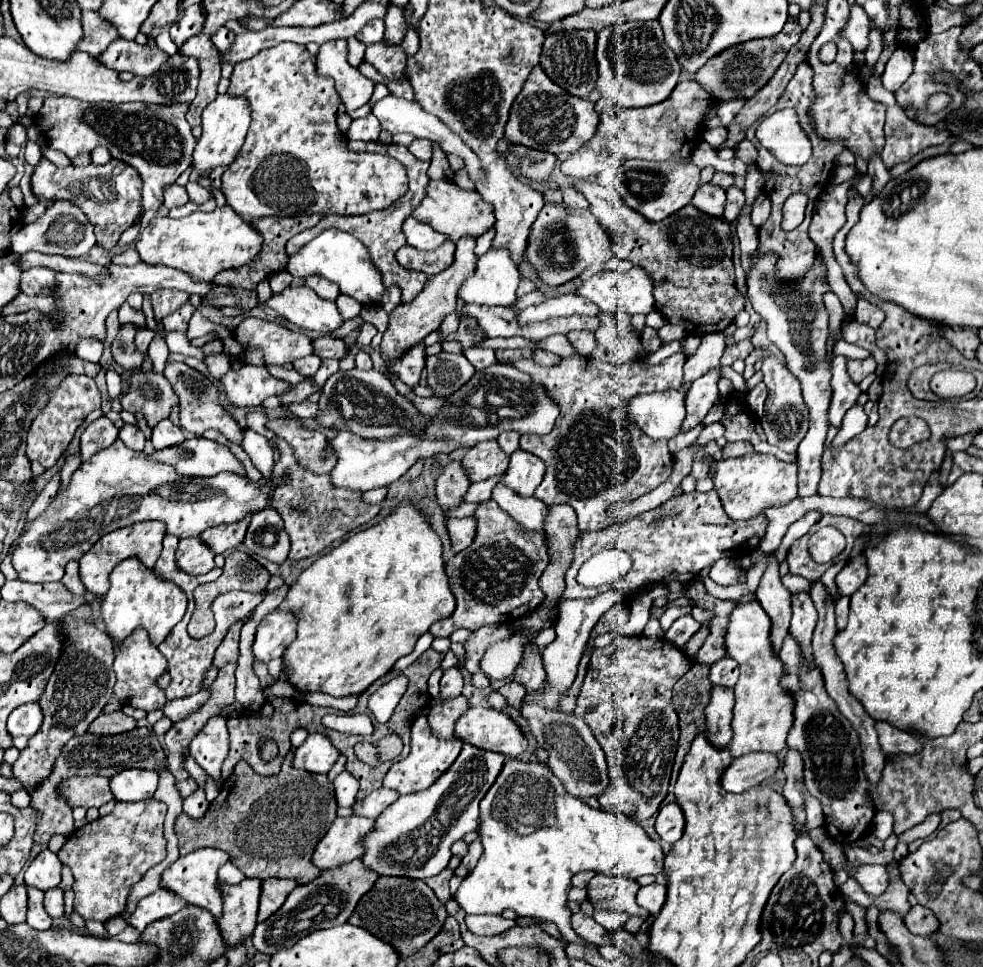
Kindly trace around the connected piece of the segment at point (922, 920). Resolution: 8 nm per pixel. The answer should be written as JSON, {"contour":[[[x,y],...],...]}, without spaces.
{"contour":[[[914,905],[903,917],[904,924],[914,935],[932,935],[936,933],[938,925],[936,925],[936,917],[932,917],[932,911],[922,907],[922,905]]]}

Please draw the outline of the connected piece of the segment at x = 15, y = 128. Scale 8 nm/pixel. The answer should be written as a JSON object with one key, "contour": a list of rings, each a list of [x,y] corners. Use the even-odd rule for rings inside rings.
{"contour":[[[14,124],[8,129],[6,138],[7,141],[22,146],[26,143],[27,139],[26,128],[21,124]]]}

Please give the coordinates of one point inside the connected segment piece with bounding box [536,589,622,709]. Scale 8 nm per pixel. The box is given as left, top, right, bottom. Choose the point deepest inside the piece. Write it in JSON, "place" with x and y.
{"place":[577,617]}

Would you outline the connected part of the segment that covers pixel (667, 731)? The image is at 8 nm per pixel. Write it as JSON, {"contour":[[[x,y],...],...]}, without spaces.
{"contour":[[[616,637],[612,645],[592,651],[574,715],[582,717],[588,723],[608,761],[610,785],[598,797],[602,811],[644,821],[660,809],[660,803],[668,795],[672,761],[680,735],[678,715],[672,707],[672,687],[690,667],[692,661],[684,655],[684,651],[676,649],[676,645],[666,639],[646,641],[646,637]]]}

